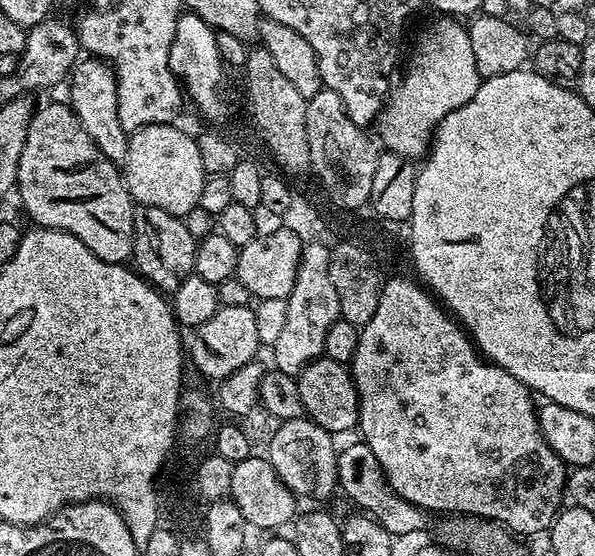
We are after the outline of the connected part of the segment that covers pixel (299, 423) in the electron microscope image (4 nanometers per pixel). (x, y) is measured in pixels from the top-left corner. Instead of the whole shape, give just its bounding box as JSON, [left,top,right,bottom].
[269,416,338,498]

